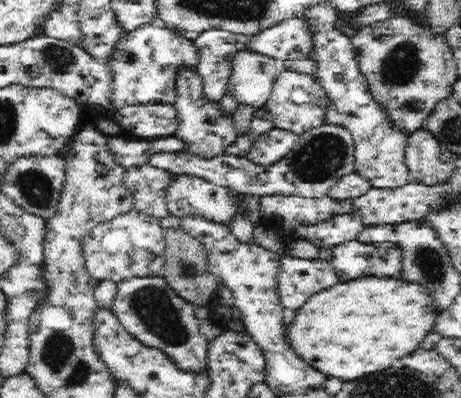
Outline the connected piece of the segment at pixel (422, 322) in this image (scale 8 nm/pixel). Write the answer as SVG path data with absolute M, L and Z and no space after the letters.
M360 278L352 280L352 282L346 282L336 284L332 288L326 288L318 294L314 294L302 308L298 308L296 316L292 318L292 322L289 325L284 326L284 341L290 346L290 349L294 351L299 357L302 356L302 360L308 360L312 368L316 368L318 372L330 376L330 378L340 378L340 380L356 380L356 378L362 378L370 372L378 372L378 370L386 370L390 366L392 360L396 358L404 358L408 356L410 352L414 352L418 348L418 344L426 338L426 334L432 330L434 326L434 314L438 314L437 311L432 308L432 298L424 292L422 286L416 286L416 284L406 284L406 282L400 282L400 280L394 280L394 278Z

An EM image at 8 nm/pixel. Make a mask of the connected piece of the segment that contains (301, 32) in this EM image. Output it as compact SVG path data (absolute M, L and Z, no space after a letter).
M304 16L277 22L250 35L249 39L243 48L278 60L298 60L313 49L311 30Z

